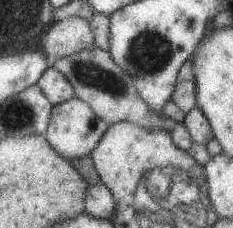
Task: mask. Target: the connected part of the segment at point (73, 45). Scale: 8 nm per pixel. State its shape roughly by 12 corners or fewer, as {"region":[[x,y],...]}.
{"region":[[89,20],[55,21],[42,44],[51,62],[96,46]]}

